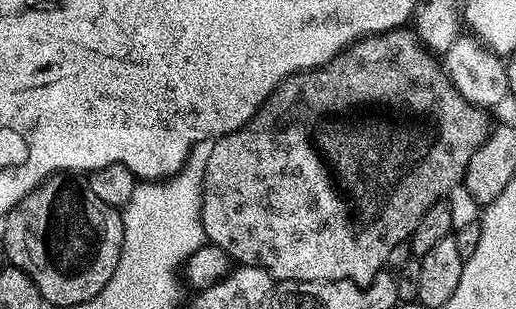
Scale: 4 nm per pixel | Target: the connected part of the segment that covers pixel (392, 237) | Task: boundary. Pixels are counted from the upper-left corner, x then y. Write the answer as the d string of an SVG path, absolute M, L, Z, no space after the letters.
M399 28L389 30L383 34L372 34L368 38L360 38L352 46L347 46L341 54L331 60L326 66L319 66L317 70L304 70L301 74L294 74L290 78L284 79L273 92L268 96L268 100L254 113L254 119L238 130L233 130L230 134L223 134L221 138L214 142L212 156L208 156L206 167L204 168L204 180L202 181L202 227L206 233L206 242L211 246L219 246L228 257L235 263L243 266L261 266L262 269L270 273L270 277L283 282L355 282L357 286L369 286L374 281L374 277L385 267L388 260L388 252L396 248L396 244L409 242L412 232L416 232L416 224L424 217L424 212L432 208L432 204L443 201L447 197L449 190L459 189L460 183L466 177L468 160L472 160L472 152L480 148L487 135L492 129L492 122L486 119L487 111L480 106L473 106L466 102L459 92L450 83L445 69L440 65L439 59L433 53L424 49L415 37L415 31L410 28Z

